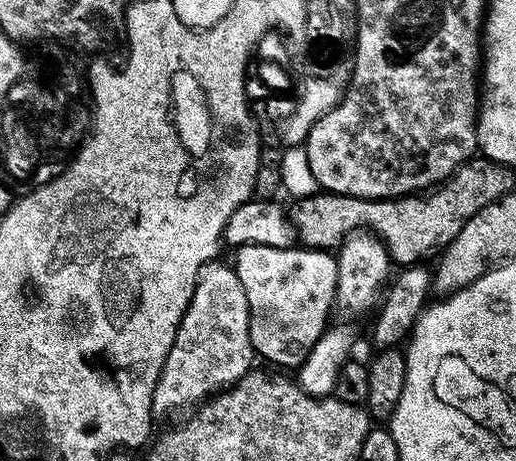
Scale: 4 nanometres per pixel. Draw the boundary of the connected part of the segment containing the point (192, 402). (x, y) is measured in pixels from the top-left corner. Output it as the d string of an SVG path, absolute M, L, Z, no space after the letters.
M223 261L201 265L193 297L187 302L177 337L159 371L151 402L152 412L159 416L178 407L194 408L212 395L232 387L252 370L254 363L251 362L256 362L257 356L249 337L250 320L245 289L241 289L234 266L227 264L226 267Z

